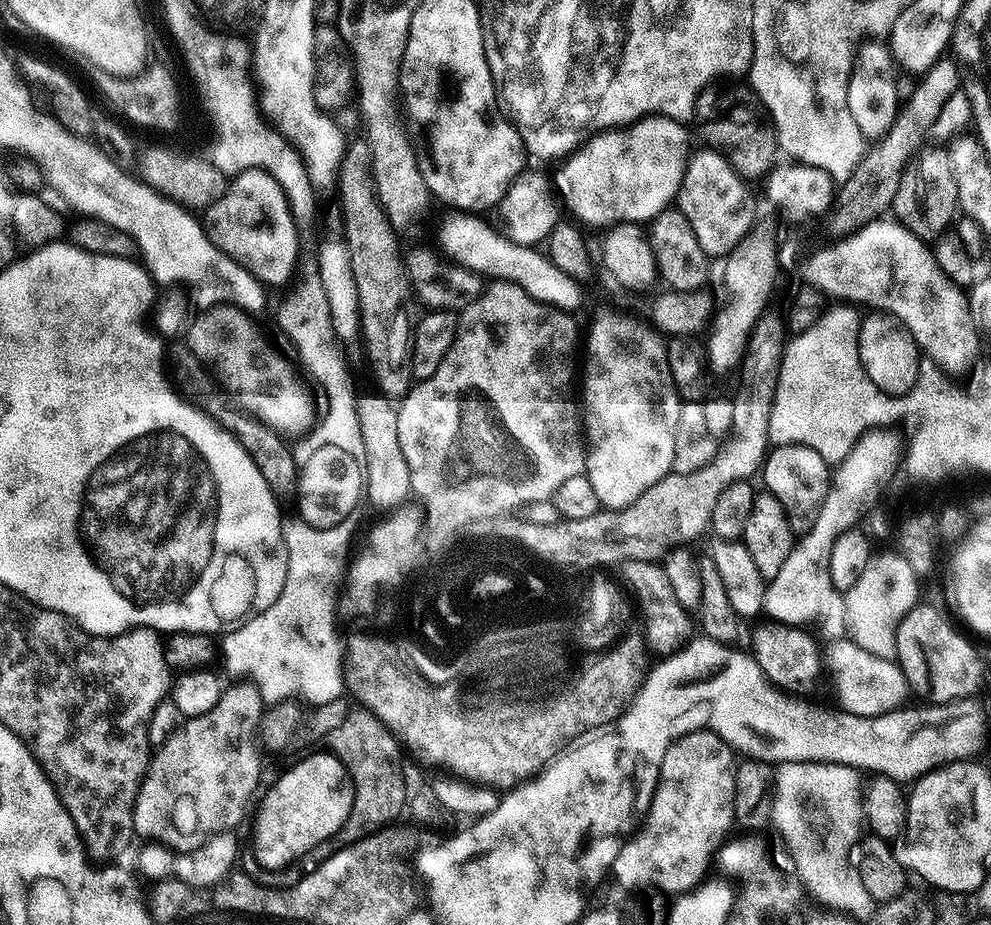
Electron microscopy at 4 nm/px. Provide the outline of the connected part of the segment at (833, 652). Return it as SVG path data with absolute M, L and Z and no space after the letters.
M843 638L825 649L824 660L830 664L832 680L836 686L839 707L858 717L872 717L872 712L882 715L889 711L896 698L909 693L908 680L899 664L893 659L882 659L866 652L850 638Z

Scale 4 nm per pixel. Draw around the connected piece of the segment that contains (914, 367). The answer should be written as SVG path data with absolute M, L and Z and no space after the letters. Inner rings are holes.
M869 311L860 321L858 354L871 382L891 398L904 396L913 391L920 377L922 351L911 336L910 330L888 312Z

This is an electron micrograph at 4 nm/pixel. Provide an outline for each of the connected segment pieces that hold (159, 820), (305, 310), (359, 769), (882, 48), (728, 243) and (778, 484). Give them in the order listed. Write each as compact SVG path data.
M250 682L232 683L236 684L229 683L225 687L214 710L187 717L180 727L172 731L170 738L151 753L148 772L132 806L132 830L139 839L141 836L141 841L163 844L165 848L183 854L198 850L220 832L236 830L243 822L248 803L260 784L262 744L258 737L266 705Z
M301 269L300 279L296 288L296 294L290 295L278 308L276 320L281 332L296 346L298 358L302 364L303 373L307 374L322 388L326 398L326 414L328 420L321 419L313 429L314 448L334 445L337 448L354 456L356 462L363 465L367 461L367 450L363 442L363 434L360 430L357 416L354 384L350 378L350 372L346 360L337 342L337 336L332 328L330 306L324 285L320 277L320 270L312 272Z
M367 710L352 712L341 724L328 732L328 744L332 755L346 766L352 779L352 809L346 822L334 837L335 843L347 846L366 838L370 834L387 829L391 820L399 818L405 811L405 783L402 776L402 745L392 731Z
M872 40L869 44L862 44L855 49L852 72L848 75L846 106L850 106L850 115L854 117L858 130L862 130L865 141L876 142L887 135L902 107L895 93L898 68L887 43L879 44Z
M707 146L701 149L701 152L693 151L689 155L675 203L686 222L690 222L690 230L694 230L694 238L698 238L702 250L708 253L709 257L724 258L753 231L756 200L752 197L752 192L748 189L751 187L744 177L735 172L722 154L712 151Z
M781 444L773 447L764 457L763 487L778 502L782 502L782 510L786 510L786 518L790 522L793 533L803 534L814 526L819 508L826 498L830 485L830 466L825 463L814 450L804 444Z

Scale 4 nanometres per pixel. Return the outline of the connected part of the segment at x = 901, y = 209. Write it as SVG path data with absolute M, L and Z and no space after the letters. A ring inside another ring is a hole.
M923 151L905 168L898 186L898 194L894 194L891 211L895 219L909 228L918 239L936 242L953 227L960 203L958 186L954 186L954 170L948 161L947 151L928 151Z

